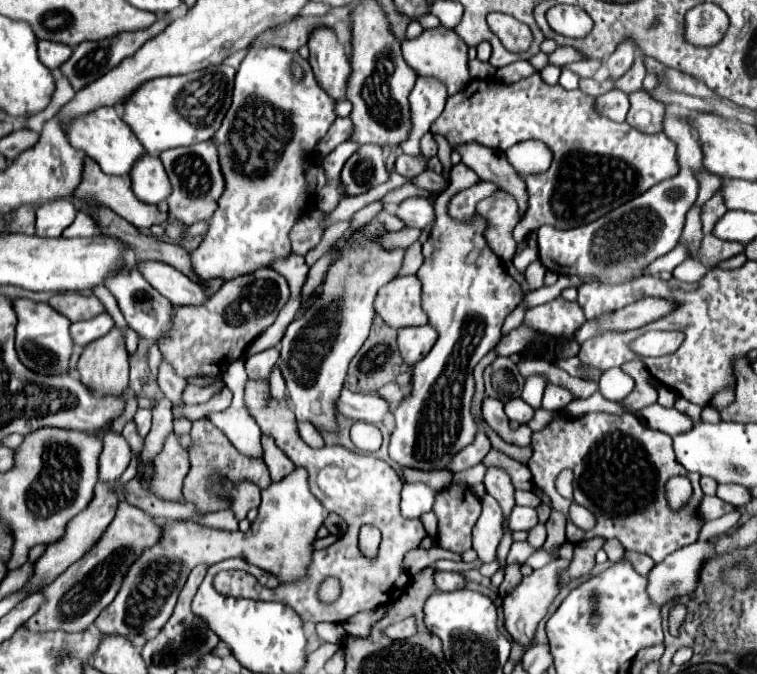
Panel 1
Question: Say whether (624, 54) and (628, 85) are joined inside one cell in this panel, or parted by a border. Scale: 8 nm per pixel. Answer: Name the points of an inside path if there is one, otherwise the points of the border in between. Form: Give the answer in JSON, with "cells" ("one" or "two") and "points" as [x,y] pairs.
{"cells":"two","points":[[614,81],[628,72],[633,66],[635,55],[638,54]]}

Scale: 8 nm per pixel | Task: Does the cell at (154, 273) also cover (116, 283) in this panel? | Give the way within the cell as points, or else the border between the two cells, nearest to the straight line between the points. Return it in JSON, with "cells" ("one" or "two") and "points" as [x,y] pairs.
{"cells":"two","points":[[138,270],[140,271],[140,274],[161,295],[164,295],[164,298],[167,298],[176,308]]}

